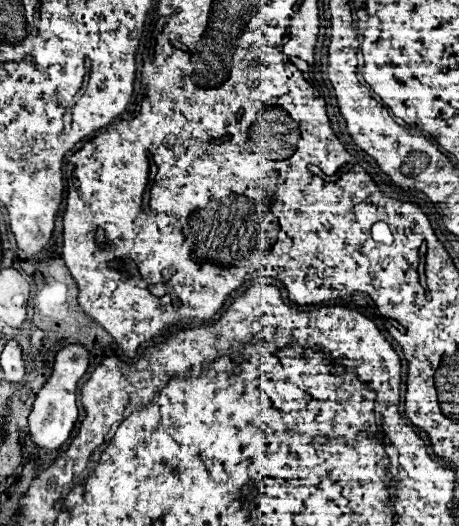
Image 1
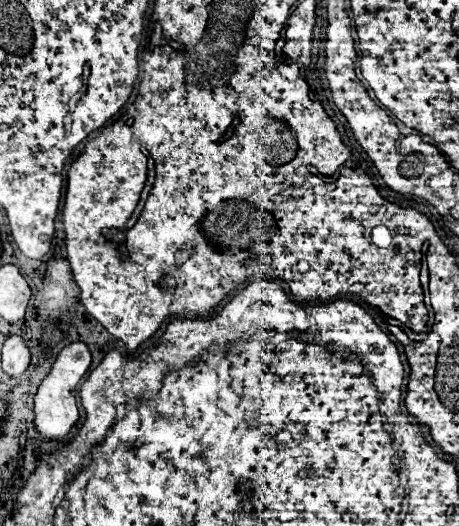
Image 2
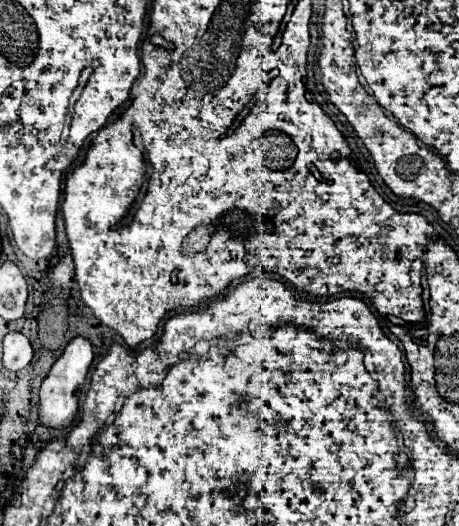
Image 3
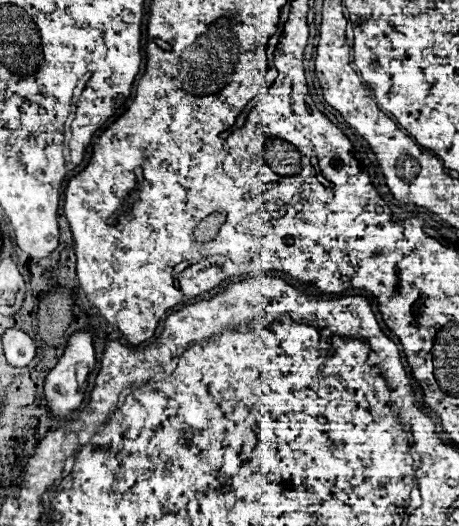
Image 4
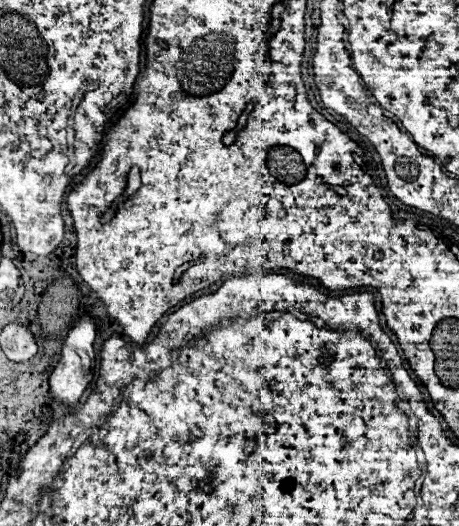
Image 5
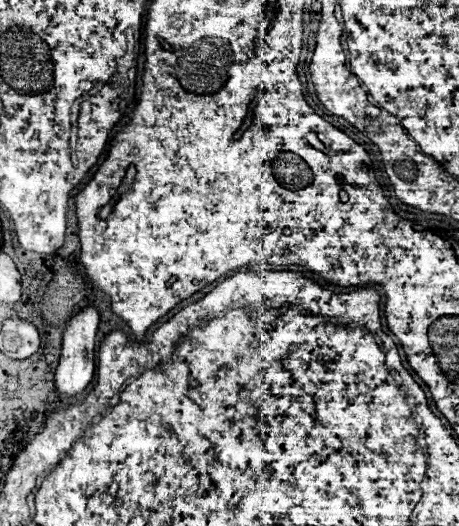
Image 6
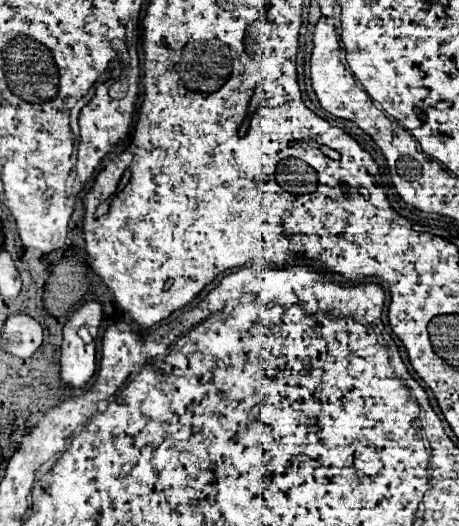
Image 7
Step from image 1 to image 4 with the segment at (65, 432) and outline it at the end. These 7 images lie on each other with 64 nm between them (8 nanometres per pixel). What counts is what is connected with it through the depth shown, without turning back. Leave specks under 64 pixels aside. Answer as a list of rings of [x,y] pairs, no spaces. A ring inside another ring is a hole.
[[[76,332],[70,336],[68,346],[62,354],[62,358],[58,360],[58,364],[52,368],[52,372],[46,376],[44,382],[44,400],[48,404],[48,410],[58,416],[58,418],[66,418],[68,414],[72,414],[84,396],[84,384],[86,384],[86,376],[84,372],[90,372],[94,368],[94,346],[92,346],[92,334],[90,332]]]

